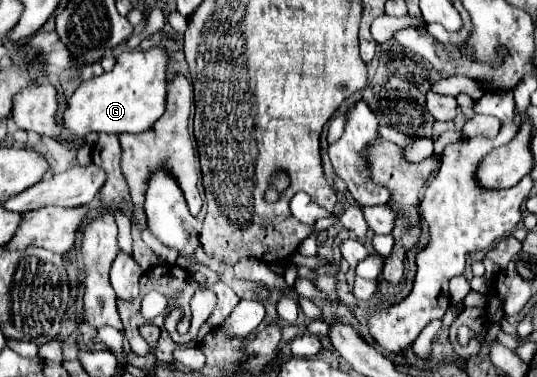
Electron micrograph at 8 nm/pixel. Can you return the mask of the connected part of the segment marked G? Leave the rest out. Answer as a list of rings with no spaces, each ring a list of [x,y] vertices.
[[[155,44],[145,52],[121,52],[111,72],[83,80],[73,92],[73,98],[69,98],[67,110],[63,112],[65,128],[77,138],[85,138],[87,132],[139,134],[141,130],[149,130],[149,126],[153,126],[153,122],[165,112],[167,66],[169,54],[161,44]]]

